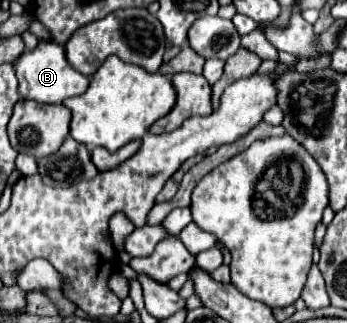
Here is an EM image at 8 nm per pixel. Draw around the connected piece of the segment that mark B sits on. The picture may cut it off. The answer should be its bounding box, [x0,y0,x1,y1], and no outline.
[16,41,88,103]

